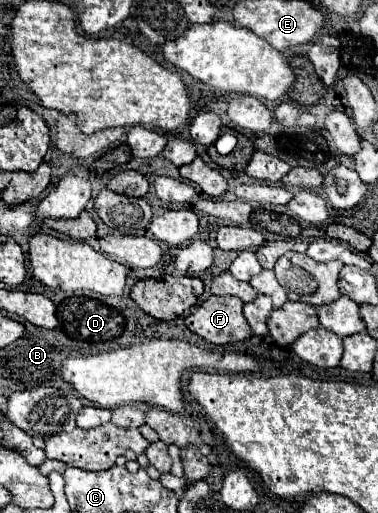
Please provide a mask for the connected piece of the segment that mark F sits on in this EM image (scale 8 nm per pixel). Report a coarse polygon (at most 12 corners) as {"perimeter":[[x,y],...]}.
{"perimeter":[[211,295],[185,325],[215,345],[253,335],[243,301]]}

